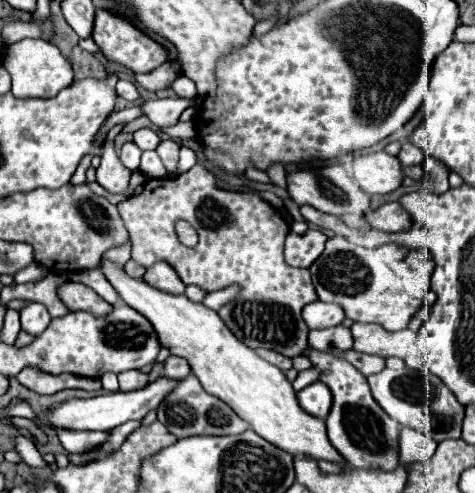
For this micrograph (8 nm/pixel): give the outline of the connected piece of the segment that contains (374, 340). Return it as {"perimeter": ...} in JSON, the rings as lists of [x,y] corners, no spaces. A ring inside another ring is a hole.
{"perimeter":[[[355,322],[351,326],[355,344],[353,348],[357,352],[365,354],[377,354],[383,358],[397,356],[397,358],[407,358],[415,346],[417,334],[409,328],[399,330],[399,332],[389,332],[379,324],[363,324]]]}

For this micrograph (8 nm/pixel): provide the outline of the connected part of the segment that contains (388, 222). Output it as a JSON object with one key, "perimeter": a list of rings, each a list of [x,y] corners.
{"perimeter":[[[387,202],[383,206],[379,206],[377,210],[369,210],[363,214],[363,218],[379,230],[385,232],[399,232],[411,226],[411,220],[407,216],[407,212],[399,206],[399,202]]]}

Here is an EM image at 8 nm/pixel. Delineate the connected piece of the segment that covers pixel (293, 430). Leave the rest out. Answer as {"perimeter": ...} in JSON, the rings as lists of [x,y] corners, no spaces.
{"perimeter":[[[101,262],[101,270],[115,286],[119,296],[131,308],[147,316],[157,330],[161,346],[169,348],[175,356],[183,356],[203,388],[229,404],[243,420],[247,420],[247,424],[251,424],[251,430],[291,456],[327,460],[347,470],[343,456],[339,456],[335,446],[327,440],[325,420],[307,414],[299,406],[287,376],[273,364],[267,364],[267,360],[261,360],[255,350],[247,348],[239,338],[235,338],[215,310],[207,308],[203,302],[191,302],[187,296],[155,290],[149,284],[143,284],[141,278],[129,278],[123,268],[115,266],[113,262]]]}

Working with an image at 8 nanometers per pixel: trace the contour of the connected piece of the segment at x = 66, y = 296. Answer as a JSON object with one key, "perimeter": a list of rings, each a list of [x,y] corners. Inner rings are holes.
{"perimeter":[[[65,282],[57,294],[69,310],[85,310],[93,316],[107,316],[107,312],[113,312],[113,306],[109,302],[105,302],[97,292],[79,282]]]}

